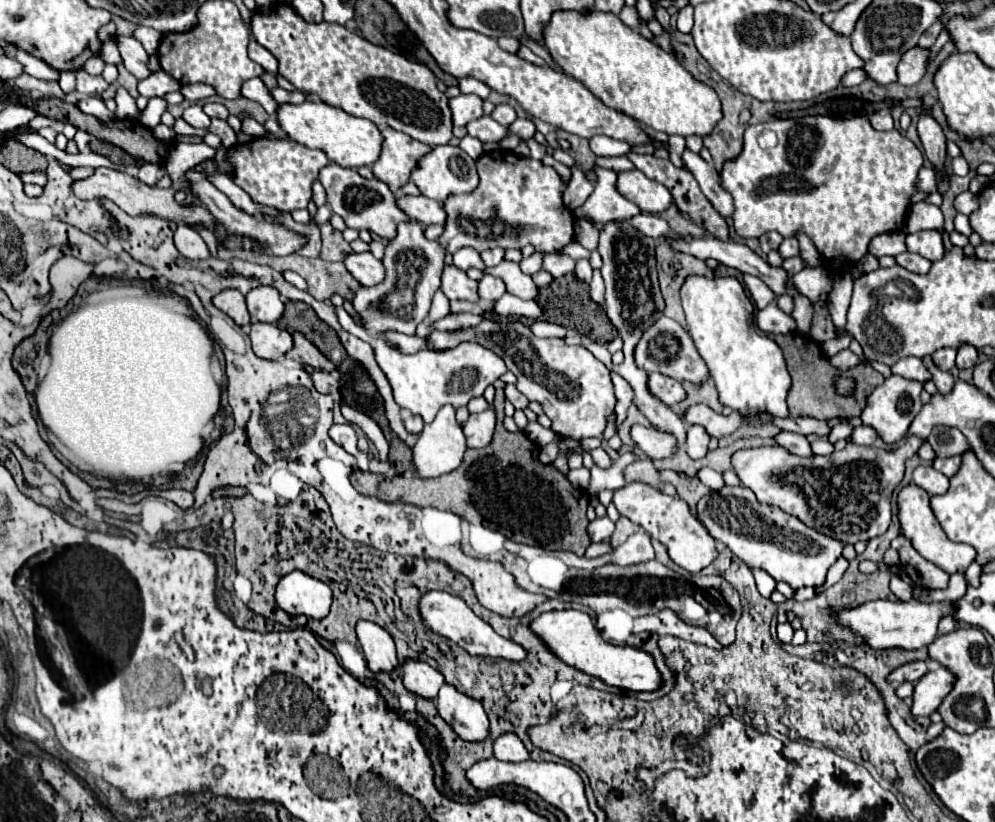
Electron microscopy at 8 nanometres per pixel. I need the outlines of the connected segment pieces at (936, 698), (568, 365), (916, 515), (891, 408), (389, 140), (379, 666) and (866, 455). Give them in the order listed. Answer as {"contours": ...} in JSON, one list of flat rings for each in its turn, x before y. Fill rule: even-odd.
{"contours":[[[939,667,929,671,923,679,915,683,913,693,913,715,933,715,939,709,939,703,951,693,951,687,955,685,955,675,947,671,947,667]],[[483,319,475,327,457,331,433,331,427,339,427,349,447,351,459,343,473,341,497,353,517,375,517,389,529,399,541,403,545,415,553,423,553,431,581,439,601,437,607,417,613,413,615,395,609,369,583,345,567,345,563,339,539,339,527,325,513,319]],[[915,483,907,485,905,489,901,489,897,501,899,501,899,523,901,523,901,529,903,529,903,535,909,537,913,541,913,547,931,563,935,563,937,567,941,567,943,571,947,571,949,575,953,573,965,573,967,567,975,561,975,555,977,551,971,547,971,545,965,545,965,543,955,543,951,541,945,531,941,529,937,517,933,515,931,511,931,505,929,505,929,495,927,491,923,491,921,487,917,487]],[[891,375,867,399,867,407,861,413,863,425,873,427,885,443,901,441,903,437,907,437,907,429,909,429,911,421,915,419,915,415,921,411,921,399,919,399,921,389,923,389,923,385,919,381,909,381,901,375]],[[385,129,383,137,383,151,373,165,373,173,379,181,387,183,393,193,397,193,405,183,409,183,415,163,419,163,419,159,427,155,431,147,395,129]],[[357,621,357,639,371,671,393,671,397,667,397,653,391,635,373,621]],[[909,435,897,451,847,443,843,451,827,457,797,457,783,447,743,449,733,455,733,469,761,503,777,505,815,531,847,545,869,541,887,531,891,523,891,495,903,479,905,461,923,443,925,439,915,435]]]}

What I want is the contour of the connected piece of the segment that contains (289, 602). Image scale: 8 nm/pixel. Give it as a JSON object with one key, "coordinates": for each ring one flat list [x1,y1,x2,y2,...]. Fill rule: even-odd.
{"coordinates":[[291,571,277,583,277,605,289,615,307,615,323,619,329,613,331,589,321,579,303,571]]}

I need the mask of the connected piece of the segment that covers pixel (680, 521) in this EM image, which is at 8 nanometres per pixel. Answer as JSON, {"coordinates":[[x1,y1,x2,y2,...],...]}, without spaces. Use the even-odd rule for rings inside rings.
{"coordinates":[[629,483,623,489,615,491,613,503,621,515,629,517,633,523,641,525,655,541,663,543,669,551,671,561,679,567,691,573,699,573,717,557,715,539,709,535,703,523,689,511,689,505,683,499,665,495,659,489,645,483]]}

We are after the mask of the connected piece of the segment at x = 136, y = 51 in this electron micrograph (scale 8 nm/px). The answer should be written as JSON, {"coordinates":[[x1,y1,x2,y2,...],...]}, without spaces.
{"coordinates":[[117,35,115,39,119,43,119,51,121,51,121,57,123,57,123,63,125,63,127,71,131,75,135,75,137,79,147,79,153,71,147,67,149,55,143,49,143,45,137,39,133,39,133,37]]}

